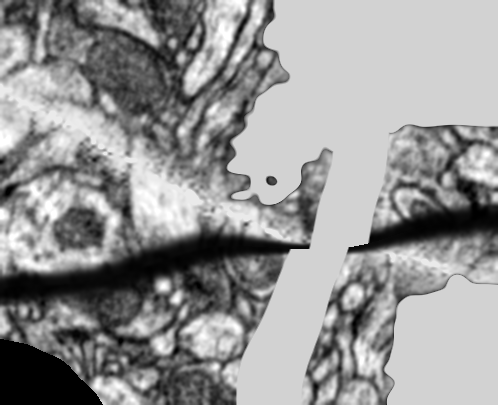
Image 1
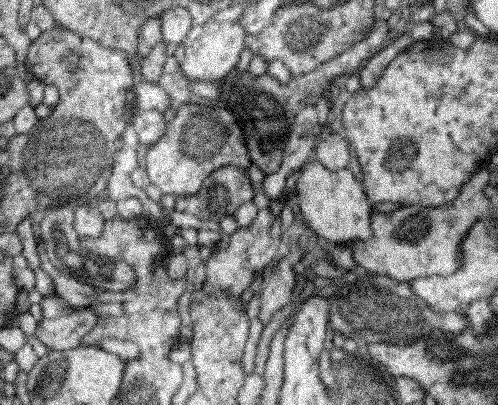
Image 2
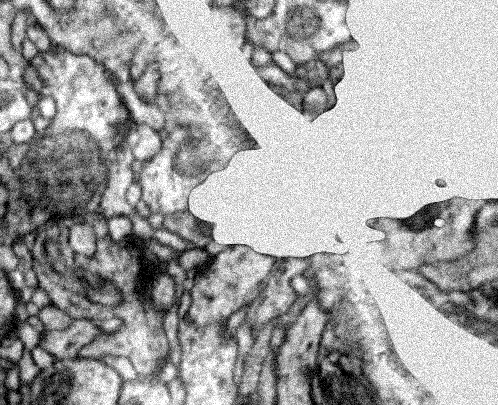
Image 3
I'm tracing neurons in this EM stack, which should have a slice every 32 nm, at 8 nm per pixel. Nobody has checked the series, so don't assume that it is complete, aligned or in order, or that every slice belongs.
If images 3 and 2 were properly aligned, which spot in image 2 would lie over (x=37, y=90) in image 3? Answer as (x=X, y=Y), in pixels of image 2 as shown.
(x=40, y=76)

